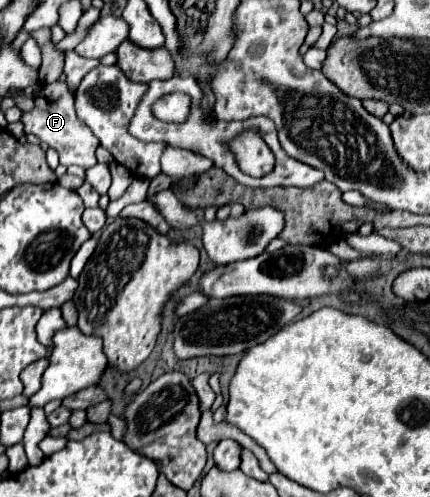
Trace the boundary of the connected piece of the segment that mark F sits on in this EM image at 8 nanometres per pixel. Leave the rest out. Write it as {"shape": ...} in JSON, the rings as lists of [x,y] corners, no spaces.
{"shape":[[[60,81],[46,83],[40,89],[40,93],[36,95],[36,107],[30,113],[22,115],[22,123],[24,123],[26,133],[38,135],[40,141],[44,141],[48,147],[58,151],[62,165],[66,165],[66,167],[80,165],[84,169],[90,169],[96,165],[94,151],[98,147],[98,139],[96,139],[96,135],[92,135],[92,129],[76,117],[74,93],[68,91],[66,83],[60,83]]]}

